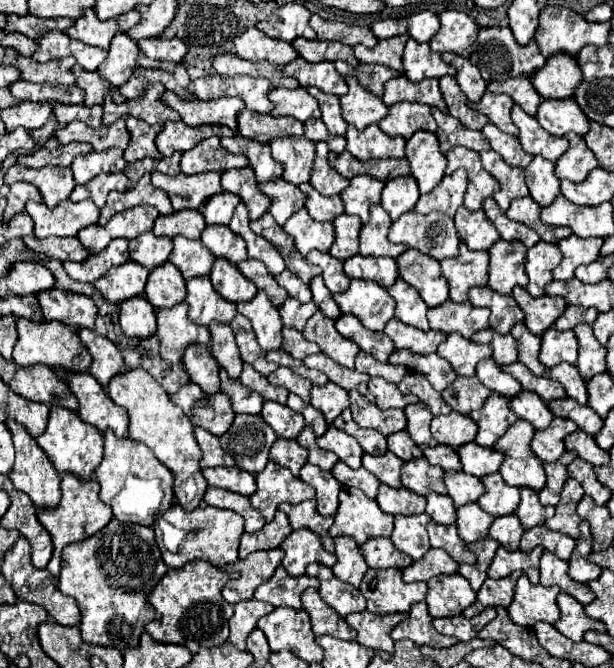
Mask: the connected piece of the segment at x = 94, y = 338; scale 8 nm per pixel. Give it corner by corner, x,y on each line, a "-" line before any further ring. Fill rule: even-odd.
79,328
77,330
79,338
83,340
83,344
87,346
93,362
91,362
91,368
89,372
97,378
97,382
107,388
109,380
121,372
125,368
123,364
123,356
121,352
117,350
117,346
107,338
107,336
99,336
95,330
85,330
85,328

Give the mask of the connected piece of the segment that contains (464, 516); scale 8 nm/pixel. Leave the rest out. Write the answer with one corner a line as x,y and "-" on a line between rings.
477,502
473,504
465,504
461,508
457,508
457,530
459,536
471,544
475,540
483,540
489,536
489,526
493,524
493,516
487,514

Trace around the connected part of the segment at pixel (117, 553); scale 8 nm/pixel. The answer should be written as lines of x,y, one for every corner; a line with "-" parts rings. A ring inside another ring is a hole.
113,518
107,528
99,530
89,540
63,548
59,590
73,596
81,610
79,628
85,642
125,650
139,644
145,626
155,618
147,596
167,570
151,526
121,524

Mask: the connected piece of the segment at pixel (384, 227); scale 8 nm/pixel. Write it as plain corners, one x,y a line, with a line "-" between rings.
371,206
371,218
369,222
361,228
359,236
359,254
363,256
389,256
397,258
407,250
403,244
391,244
387,240
387,232
391,226
389,214
379,206

